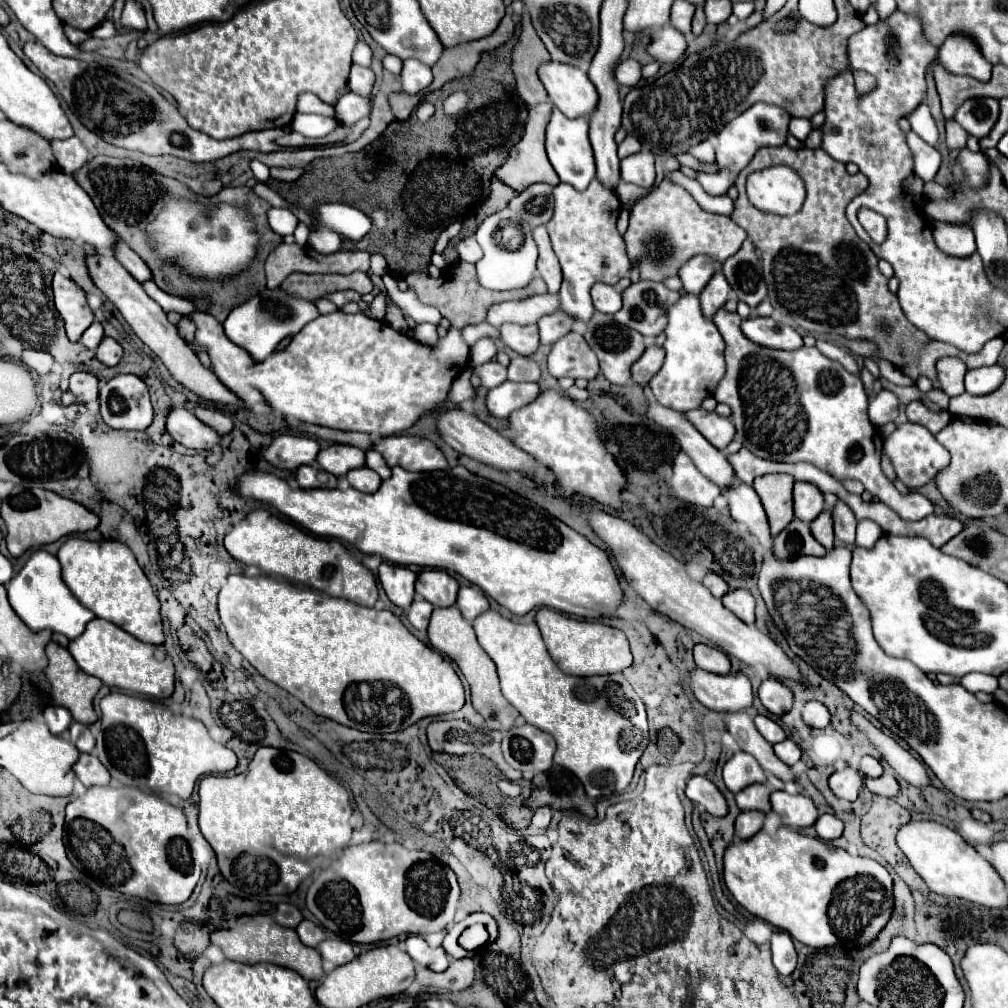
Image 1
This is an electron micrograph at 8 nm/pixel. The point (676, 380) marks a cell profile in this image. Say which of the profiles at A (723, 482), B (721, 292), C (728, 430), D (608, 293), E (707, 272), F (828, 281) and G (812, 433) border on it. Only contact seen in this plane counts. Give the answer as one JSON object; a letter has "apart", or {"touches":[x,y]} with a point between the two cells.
{"A":{"touches":[663,405]},"B":{"touches":[701,310]},"C":{"touches":[693,409]},"D":"apart","E":{"touches":[692,294]},"F":"apart","G":{"touches":[723,354]}}

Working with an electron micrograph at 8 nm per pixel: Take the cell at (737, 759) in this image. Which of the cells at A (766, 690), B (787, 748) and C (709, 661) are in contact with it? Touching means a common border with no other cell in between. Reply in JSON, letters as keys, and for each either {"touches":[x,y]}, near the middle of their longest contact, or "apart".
{"A":"apart","B":"apart","C":"apart"}

